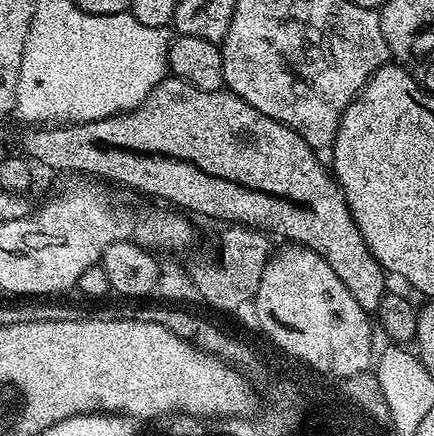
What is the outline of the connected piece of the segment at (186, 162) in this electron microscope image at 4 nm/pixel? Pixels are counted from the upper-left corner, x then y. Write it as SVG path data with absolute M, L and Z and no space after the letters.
M166 76L149 93L147 100L143 100L143 104L139 104L133 110L126 110L124 114L112 114L106 118L91 120L90 122L70 122L68 124L49 124L44 128L25 128L25 131L21 134L21 150L20 153L26 159L36 163L38 167L41 165L46 166L49 170L61 170L57 172L87 174L110 184L116 184L118 187L128 188L142 196L148 196L150 199L160 200L162 203L173 208L180 208L190 215L202 214L205 218L218 218L219 221L225 222L221 224L252 226L254 230L268 232L273 236L278 234L279 237L285 238L281 240L288 240L298 246L305 246L311 252L323 256L323 260L327 260L327 264L331 264L331 272L335 272L335 276L339 276L339 280L343 280L343 284L347 284L351 296L355 296L355 301L359 303L359 308L363 308L366 312L376 312L381 307L381 301L387 292L387 286L385 286L387 272L377 263L375 256L367 248L367 244L351 216L349 206L345 203L343 192L337 187L337 179L327 169L326 163L324 166L317 159L320 158L318 151L309 146L307 140L303 140L303 136L299 136L299 132L287 128L287 124L279 124L279 120L271 120L271 116L263 116L263 112L259 112L259 108L251 108L251 104L247 104L247 100L235 96L229 90L224 88L220 90L200 90L191 84L187 84L182 78Z

